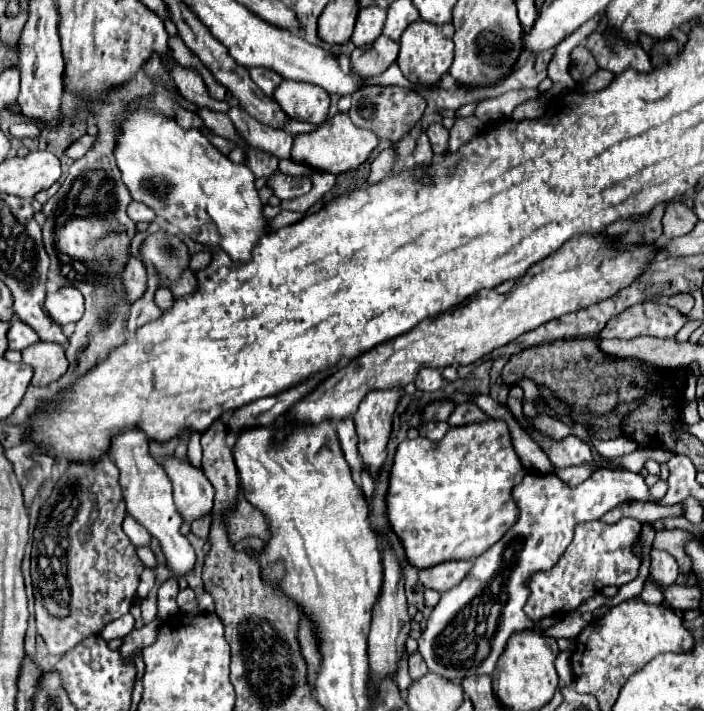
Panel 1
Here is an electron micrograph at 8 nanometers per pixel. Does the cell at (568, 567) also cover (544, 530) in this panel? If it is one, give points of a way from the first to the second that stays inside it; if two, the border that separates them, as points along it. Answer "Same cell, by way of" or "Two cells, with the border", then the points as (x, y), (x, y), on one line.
Two cells, with the border (547, 571), (555, 567), (556, 563), (559, 563), (560, 557), (564, 554), (564, 551), (567, 551), (568, 545), (570, 545), (573, 538)

